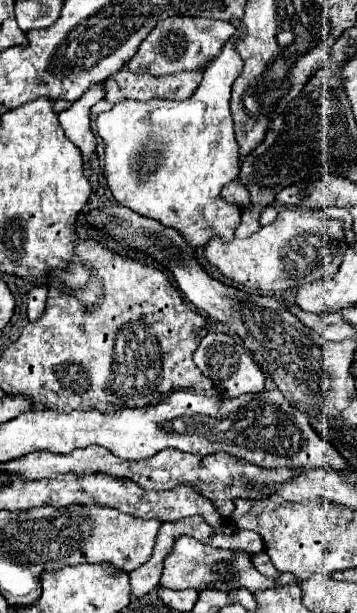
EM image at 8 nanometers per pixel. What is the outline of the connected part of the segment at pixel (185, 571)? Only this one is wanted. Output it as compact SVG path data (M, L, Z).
M178 537L174 543L172 553L164 559L164 573L160 577L160 585L166 589L218 589L218 591L238 591L240 587L248 589L250 593L262 591L262 589L272 589L272 587L282 587L282 585L292 585L298 583L294 573L282 573L278 577L266 577L260 571L256 571L250 555L230 551L230 549L214 549L210 545L198 543L192 537Z

